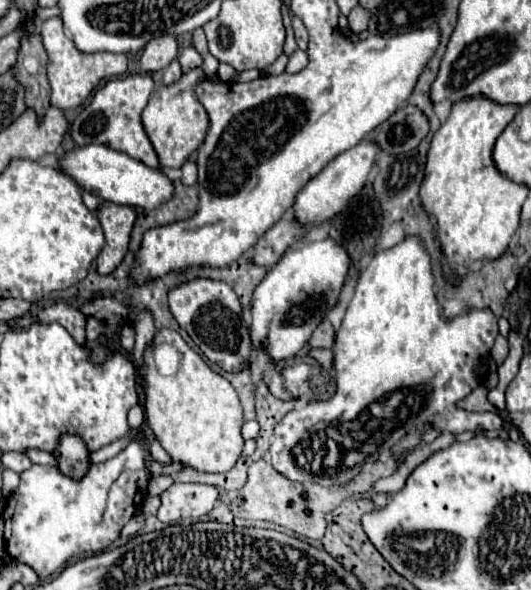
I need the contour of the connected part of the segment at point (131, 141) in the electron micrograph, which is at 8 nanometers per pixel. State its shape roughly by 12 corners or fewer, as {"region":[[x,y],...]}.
{"region":[[152,75],[112,79],[70,125],[80,147],[100,143],[152,169],[140,119]]}

